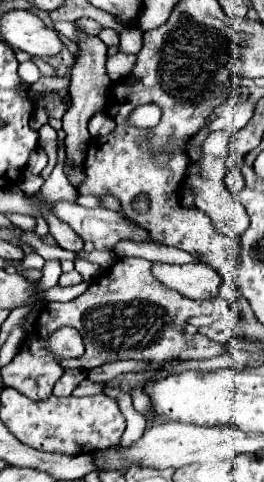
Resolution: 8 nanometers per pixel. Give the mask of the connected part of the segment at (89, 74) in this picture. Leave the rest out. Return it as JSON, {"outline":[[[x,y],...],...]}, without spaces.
{"outline":[[[82,35],[80,47],[82,47],[82,55],[80,55],[76,67],[72,69],[70,107],[64,113],[64,117],[62,117],[62,129],[66,131],[66,139],[64,139],[64,145],[66,145],[64,165],[68,165],[72,169],[80,169],[80,165],[84,163],[84,149],[88,147],[88,141],[90,141],[90,133],[86,129],[86,123],[88,123],[88,119],[96,111],[104,109],[104,105],[106,105],[106,93],[108,93],[108,89],[112,85],[112,81],[108,79],[106,69],[104,69],[104,63],[106,63],[106,45],[98,37]]]}

